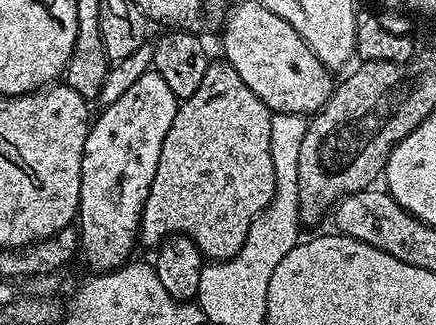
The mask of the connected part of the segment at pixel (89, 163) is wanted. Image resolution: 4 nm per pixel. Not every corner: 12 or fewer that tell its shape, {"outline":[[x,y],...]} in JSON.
{"outline":[[144,73],[89,126],[79,253],[119,269],[178,99]]}

